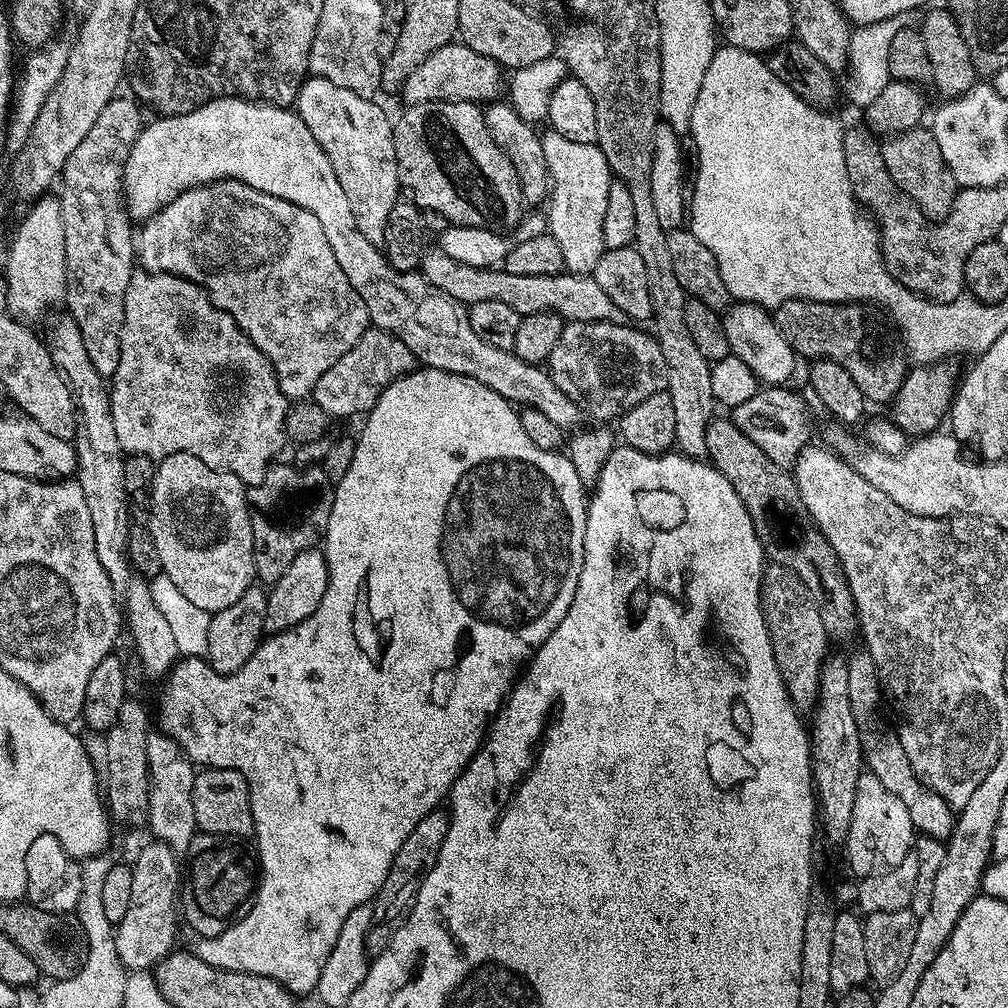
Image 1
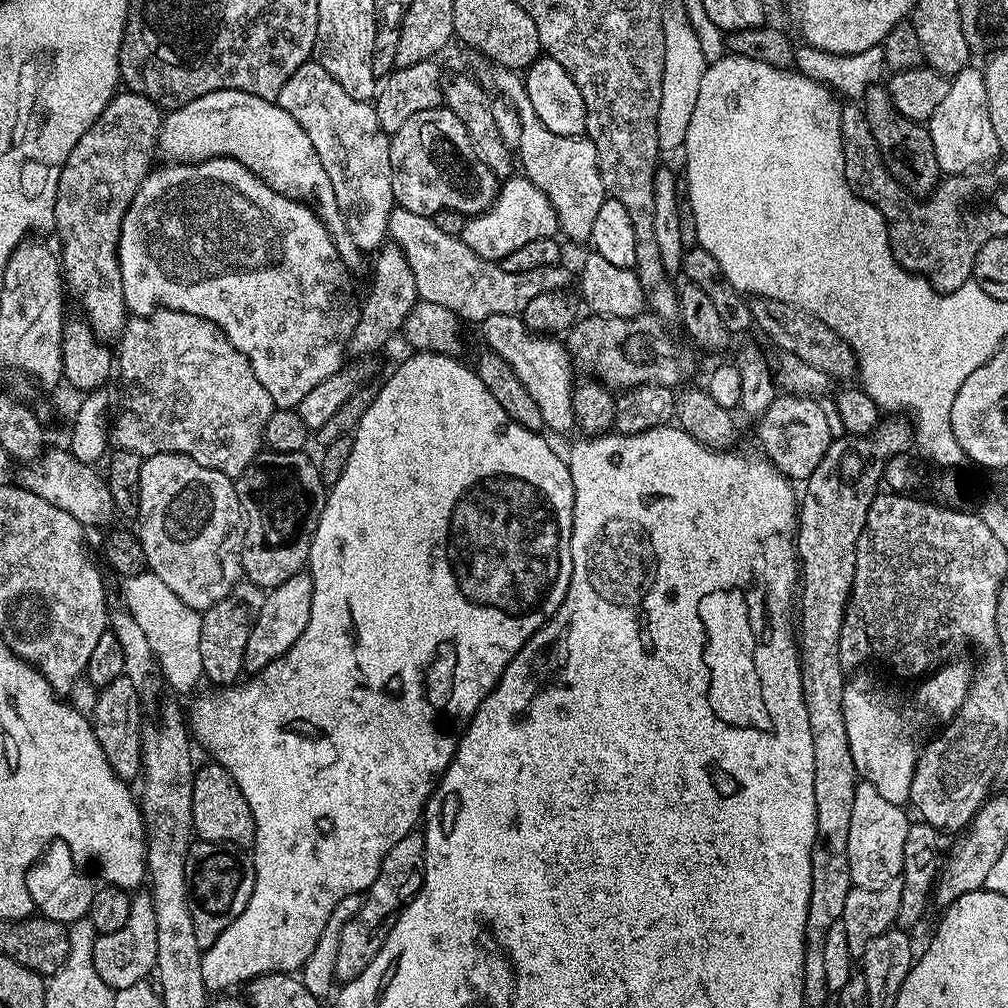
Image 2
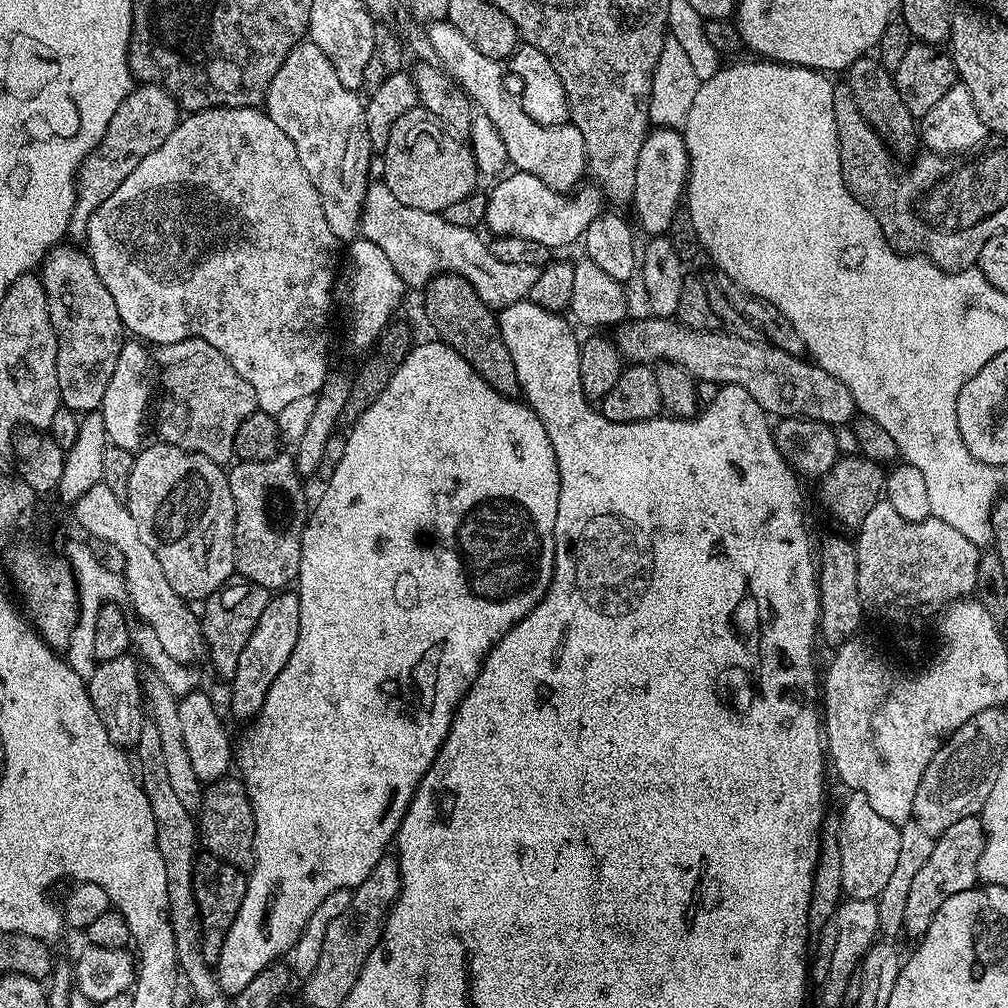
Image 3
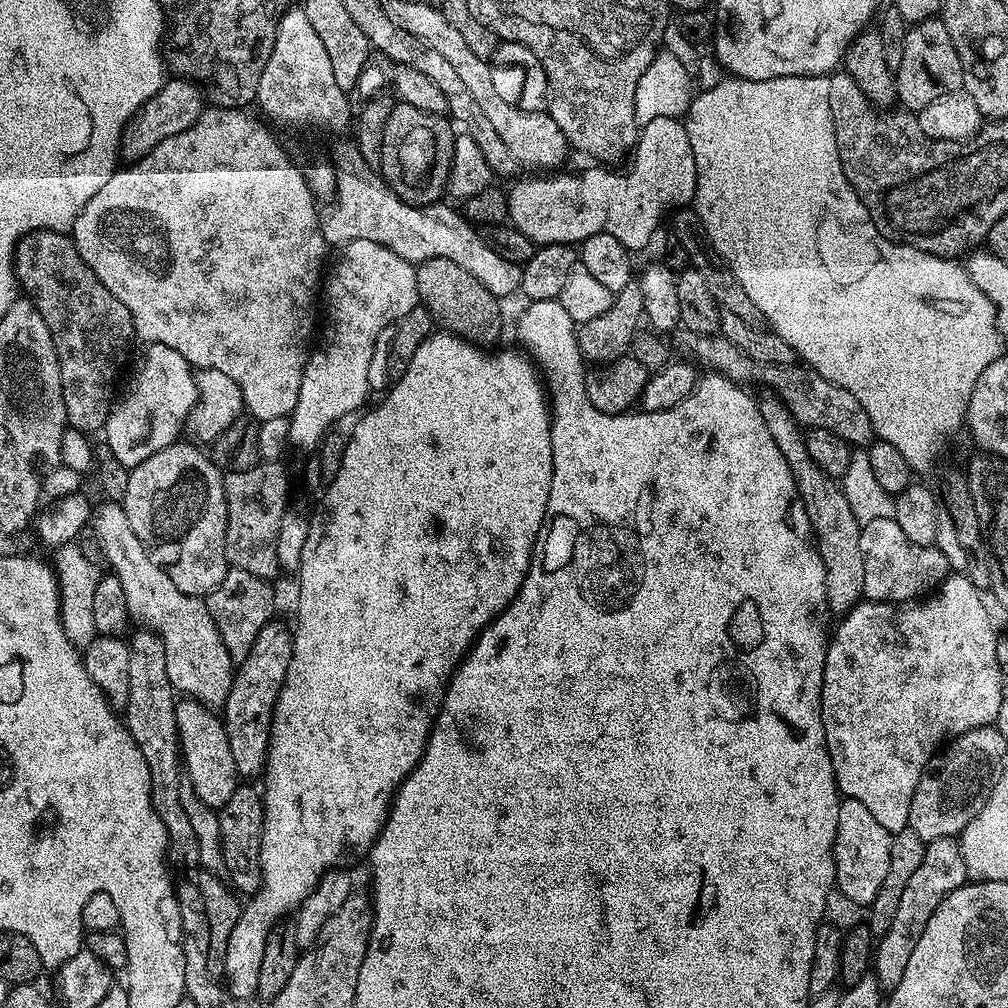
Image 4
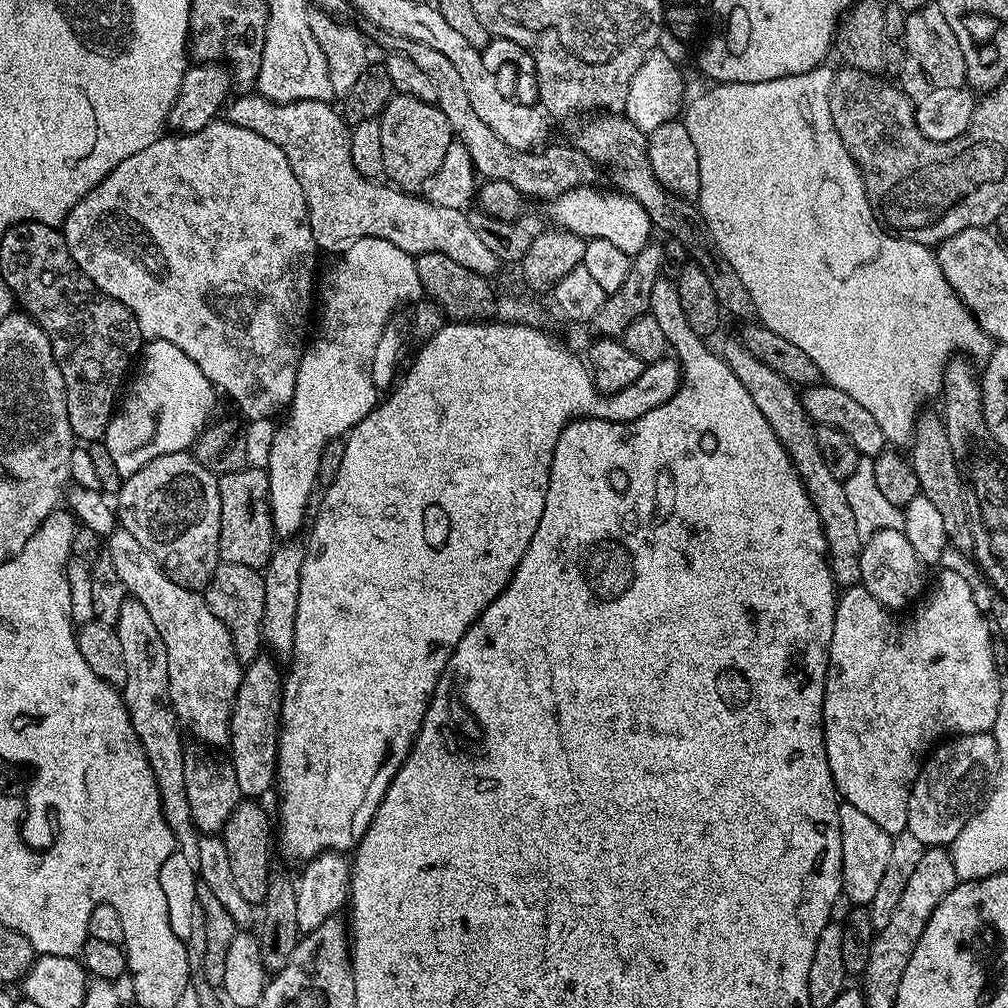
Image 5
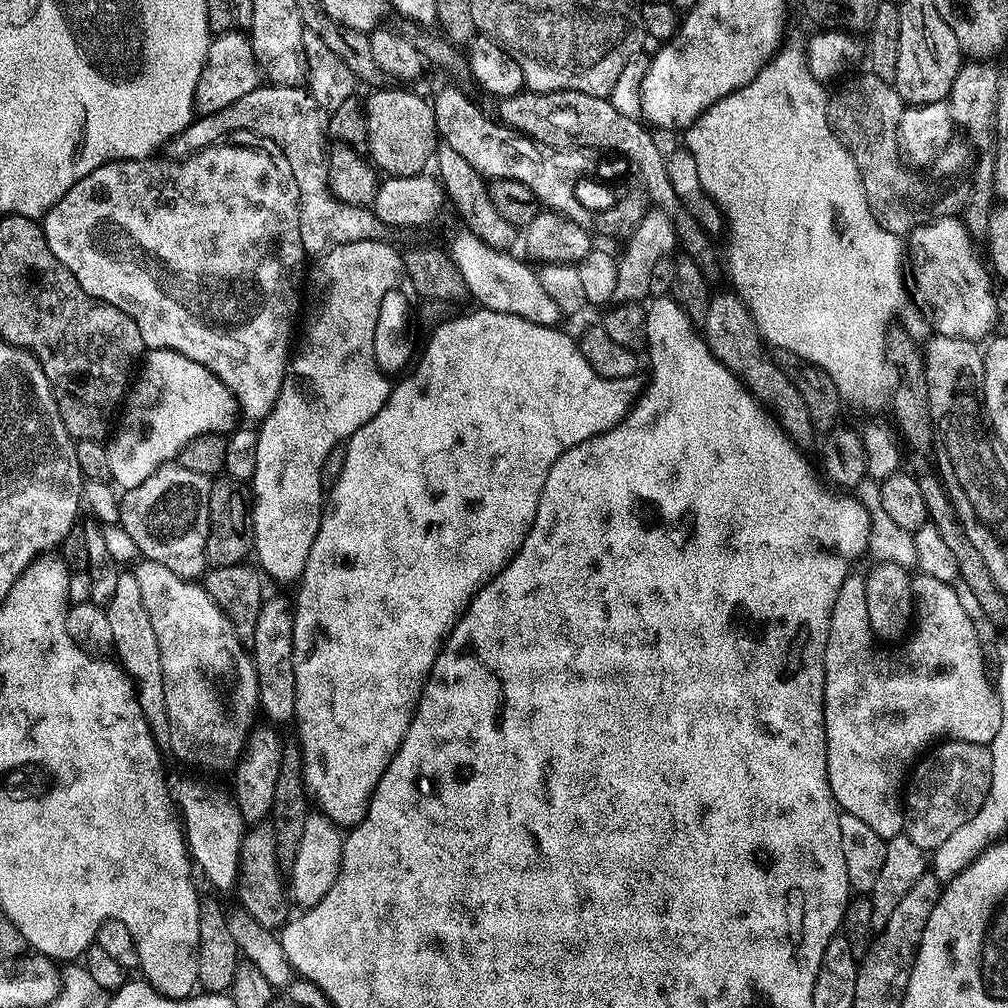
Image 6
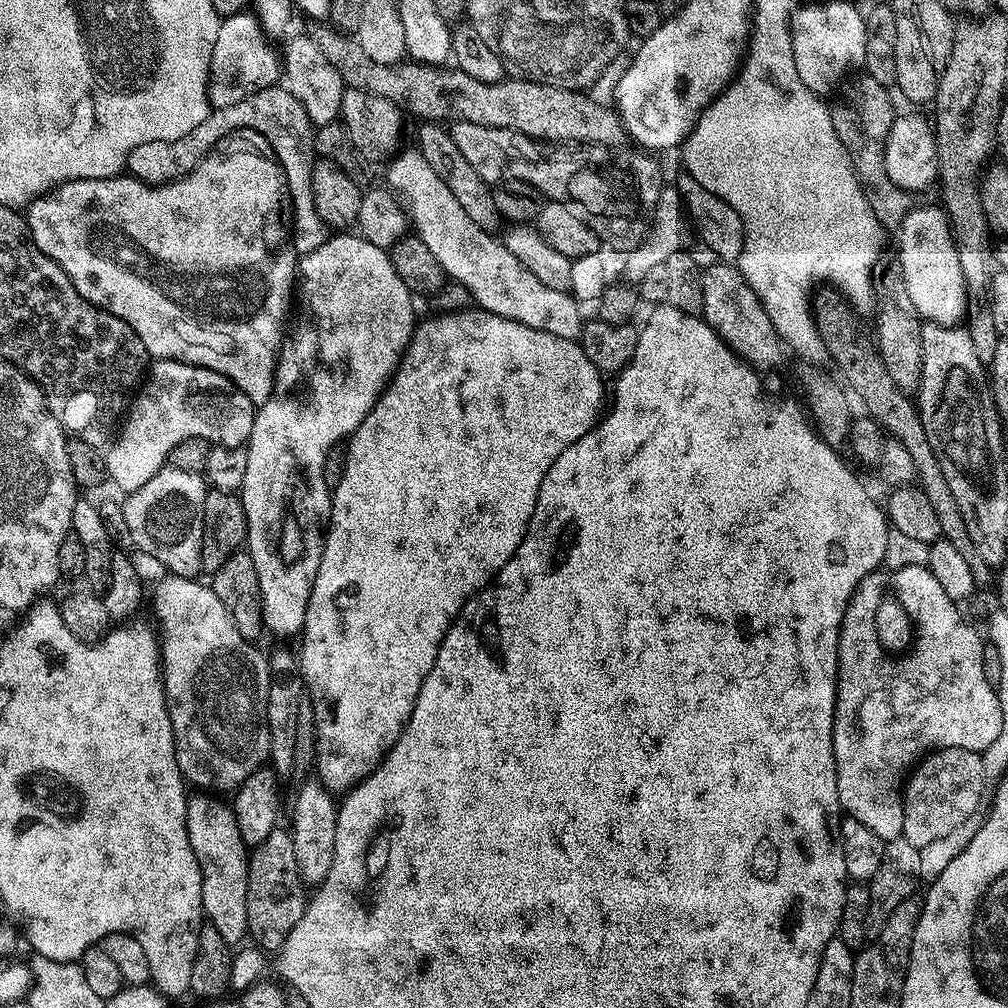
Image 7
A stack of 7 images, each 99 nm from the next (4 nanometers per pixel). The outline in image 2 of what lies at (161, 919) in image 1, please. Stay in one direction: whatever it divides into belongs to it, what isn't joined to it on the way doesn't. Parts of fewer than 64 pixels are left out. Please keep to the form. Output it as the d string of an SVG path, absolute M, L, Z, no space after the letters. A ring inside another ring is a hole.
M151 895L132 896L130 918L126 918L126 926L122 930L114 930L114 934L100 936L93 950L93 966L97 974L106 982L106 986L119 990L126 986L145 983L153 975L158 958L157 927L155 926L155 910Z

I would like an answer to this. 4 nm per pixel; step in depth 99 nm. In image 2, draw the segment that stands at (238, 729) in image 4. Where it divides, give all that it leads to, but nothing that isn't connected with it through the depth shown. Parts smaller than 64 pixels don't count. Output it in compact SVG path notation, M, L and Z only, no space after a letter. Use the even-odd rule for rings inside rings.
M307 571L294 574L294 578L286 578L282 586L274 586L265 595L262 602L262 614L254 622L254 630L250 630L250 638L246 641L244 655L244 672L255 674L261 672L274 658L282 658L298 638L302 638L302 630L306 630L306 622L310 622L310 606L314 602L314 582Z

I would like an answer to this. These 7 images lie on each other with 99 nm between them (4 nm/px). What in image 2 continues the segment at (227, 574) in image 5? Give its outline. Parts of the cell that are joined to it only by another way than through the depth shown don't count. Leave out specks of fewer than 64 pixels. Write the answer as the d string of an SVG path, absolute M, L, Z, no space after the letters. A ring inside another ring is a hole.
M241 582L232 587L232 593L222 602L203 609L202 612L202 670L204 680L212 686L231 686L241 679L244 672L246 641L258 614L262 614L262 602L266 592L257 584Z

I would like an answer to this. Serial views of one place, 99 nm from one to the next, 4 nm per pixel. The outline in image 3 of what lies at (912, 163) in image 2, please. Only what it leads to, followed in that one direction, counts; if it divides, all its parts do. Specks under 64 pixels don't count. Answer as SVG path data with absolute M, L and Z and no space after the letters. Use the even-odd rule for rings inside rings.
M865 54L857 58L846 70L846 83L852 89L856 108L862 114L862 118L882 137L893 156L915 157L922 144L918 120L910 114L910 110L906 110L906 102L902 102L902 94L898 94L896 77L890 69L881 64L875 55Z

